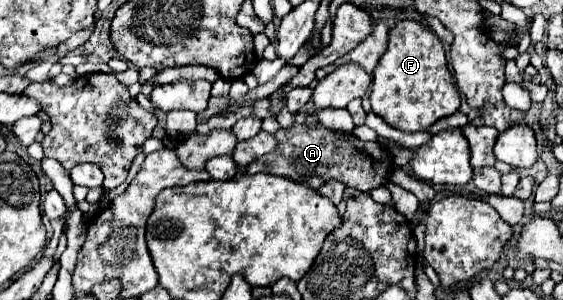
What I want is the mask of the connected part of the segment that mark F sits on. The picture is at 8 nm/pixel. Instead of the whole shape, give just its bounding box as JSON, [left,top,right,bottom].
[371,19,461,131]

